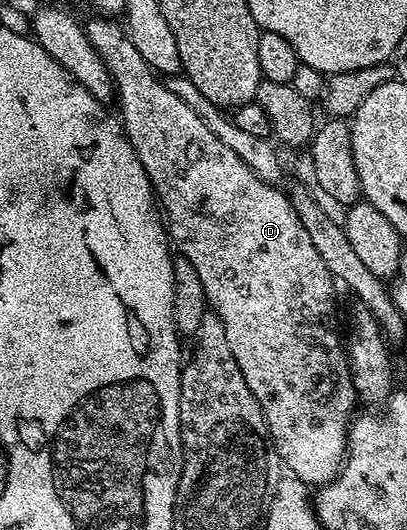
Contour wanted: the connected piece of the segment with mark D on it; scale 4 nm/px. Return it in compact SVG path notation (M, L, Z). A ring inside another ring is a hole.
M92 29L88 31L88 40L90 45L94 45L98 57L102 57L102 61L110 73L115 102L120 102L118 115L122 120L124 133L128 136L132 148L136 150L138 161L142 161L142 169L146 169L148 180L152 182L154 199L158 204L168 238L183 259L190 261L190 265L194 265L198 277L202 280L202 289L208 298L208 306L222 321L222 325L226 329L226 342L230 344L230 353L234 353L234 361L238 361L238 369L242 369L242 377L246 377L246 385L250 385L250 393L254 393L254 397L262 409L264 420L268 426L268 436L272 439L277 453L280 454L281 464L287 470L289 467L292 470L289 472L295 478L301 479L302 482L309 485L323 485L332 482L340 474L340 468L344 466L348 454L348 428L351 427L354 412L357 410L355 407L356 403L358 404L358 396L356 386L352 384L352 372L348 369L348 357L345 344L342 342L342 335L336 332L336 323L332 320L332 314L336 311L337 284L332 278L330 269L326 269L325 263L322 262L322 257L318 257L318 252L314 250L314 245L310 242L310 237L306 233L302 221L298 221L298 213L294 213L291 198L285 192L283 195L279 186L259 179L250 169L250 165L246 165L246 161L242 161L242 158L238 157L229 146L224 145L222 141L214 137L213 133L210 133L209 129L206 129L201 118L182 101L182 98L168 91L165 80L153 71L152 66L142 57L142 53L138 53L138 49L134 49L132 38L128 35L127 30L94 31Z

